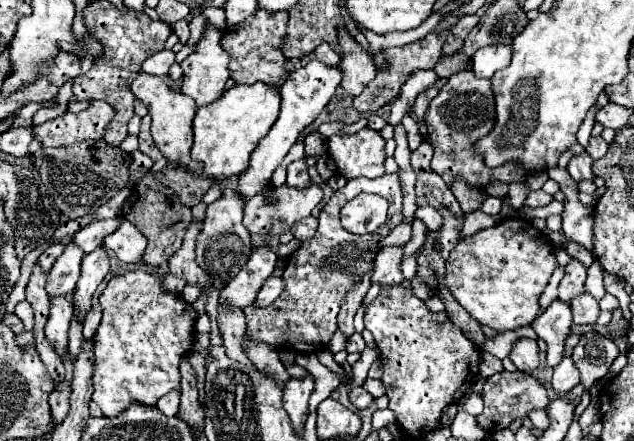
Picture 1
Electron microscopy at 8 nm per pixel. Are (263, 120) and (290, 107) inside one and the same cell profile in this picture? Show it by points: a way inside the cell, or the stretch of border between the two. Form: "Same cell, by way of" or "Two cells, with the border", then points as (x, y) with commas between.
Two cells, with the border (239, 175), (247, 170), (252, 153), (256, 151), (260, 141), (265, 136), (268, 136), (269, 130), (271, 130), (279, 117), (282, 102), (280, 87)

